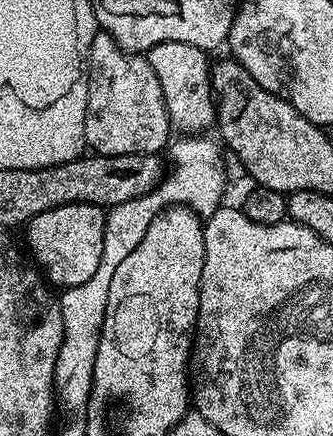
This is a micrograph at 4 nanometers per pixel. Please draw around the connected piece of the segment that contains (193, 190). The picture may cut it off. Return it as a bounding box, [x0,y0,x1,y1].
[55,134,229,409]

